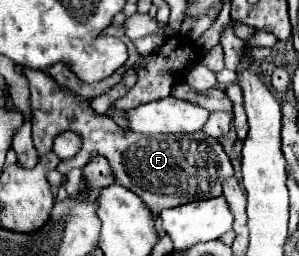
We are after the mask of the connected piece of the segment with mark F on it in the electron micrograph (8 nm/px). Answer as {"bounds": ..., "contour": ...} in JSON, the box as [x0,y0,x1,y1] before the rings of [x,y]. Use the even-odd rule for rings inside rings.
{"bounds":[21,69,233,215],"contour":[[[21,69],[21,75],[29,81],[31,91],[31,123],[33,143],[39,155],[47,155],[59,129],[71,129],[83,137],[83,149],[103,155],[115,175],[115,183],[131,189],[141,201],[159,215],[165,207],[179,207],[197,199],[211,199],[223,195],[221,185],[233,177],[229,157],[217,139],[203,135],[203,131],[189,135],[139,135],[117,127],[117,123],[105,115],[93,113],[89,101],[75,99],[69,91],[63,91],[47,73],[35,69]]]}

